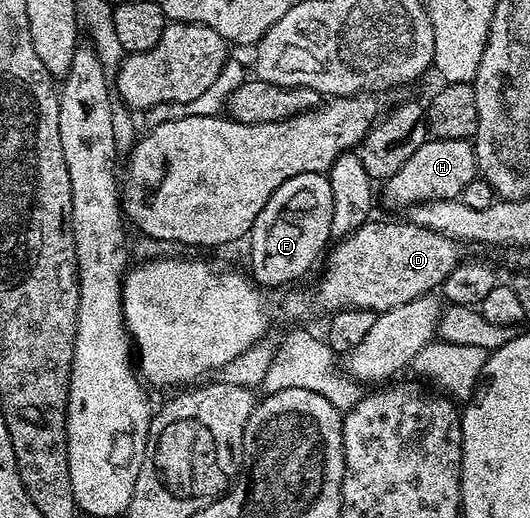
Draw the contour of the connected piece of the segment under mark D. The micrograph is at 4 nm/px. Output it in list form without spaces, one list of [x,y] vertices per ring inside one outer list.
[[[370,219],[362,227],[355,229],[347,237],[339,238],[331,246],[326,260],[323,262],[324,274],[316,281],[316,286],[309,293],[296,293],[292,297],[292,305],[309,313],[312,317],[323,318],[340,312],[341,309],[371,309],[373,313],[385,313],[394,307],[402,307],[402,303],[410,303],[410,299],[427,297],[433,291],[443,286],[446,275],[454,271],[454,267],[462,260],[461,242],[450,239],[438,231],[430,231],[426,227],[416,225],[414,222],[401,219],[401,221],[376,221]]]

